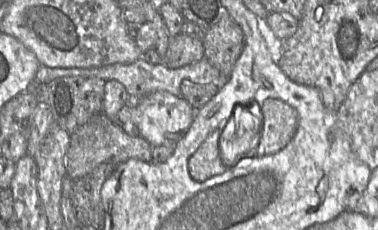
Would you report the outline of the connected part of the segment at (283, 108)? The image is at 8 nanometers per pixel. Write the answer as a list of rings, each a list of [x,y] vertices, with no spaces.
[[[267,98],[261,107],[261,135],[258,155],[270,155],[282,150],[294,137],[298,112],[288,103]]]

